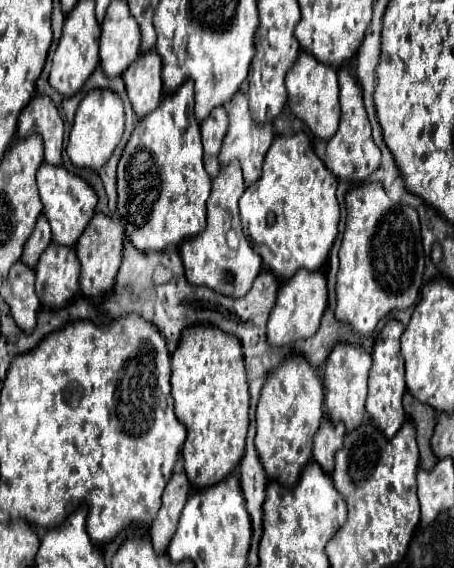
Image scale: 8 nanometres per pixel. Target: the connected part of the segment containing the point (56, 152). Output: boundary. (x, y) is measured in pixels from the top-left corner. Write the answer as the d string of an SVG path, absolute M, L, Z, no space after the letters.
M34 95L18 119L18 135L28 137L38 131L44 139L44 161L58 165L62 157L64 123L48 95Z

